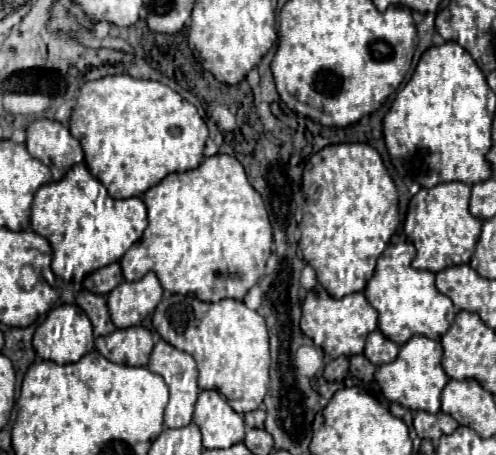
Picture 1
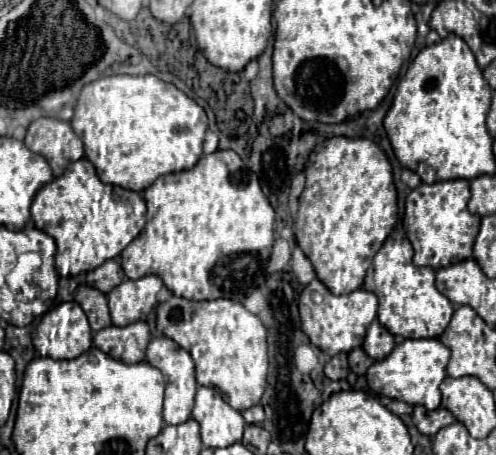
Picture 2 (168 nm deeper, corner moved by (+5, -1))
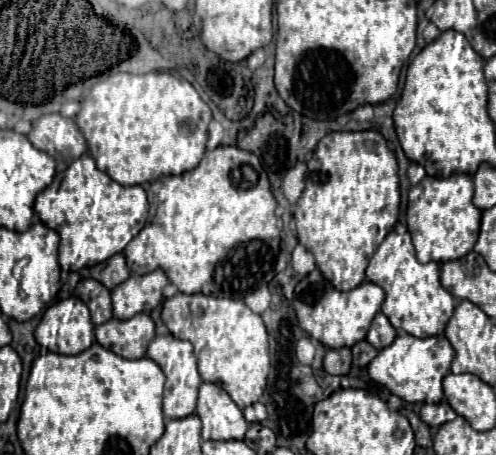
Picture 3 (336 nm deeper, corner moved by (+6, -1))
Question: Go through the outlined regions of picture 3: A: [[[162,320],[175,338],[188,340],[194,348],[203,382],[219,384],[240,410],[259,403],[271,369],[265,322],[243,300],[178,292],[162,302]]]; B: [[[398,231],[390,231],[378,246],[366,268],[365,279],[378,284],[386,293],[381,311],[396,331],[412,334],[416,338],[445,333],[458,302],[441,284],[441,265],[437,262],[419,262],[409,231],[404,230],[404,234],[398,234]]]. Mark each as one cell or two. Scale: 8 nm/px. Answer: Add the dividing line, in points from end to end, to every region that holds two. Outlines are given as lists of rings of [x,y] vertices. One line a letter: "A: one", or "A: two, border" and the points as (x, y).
A: one
B: one

